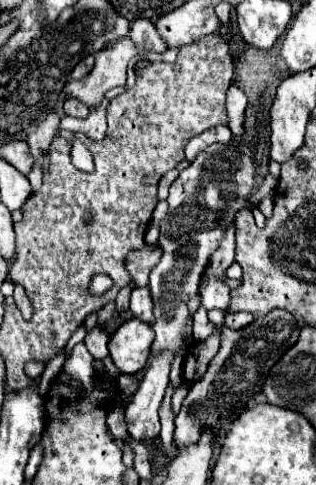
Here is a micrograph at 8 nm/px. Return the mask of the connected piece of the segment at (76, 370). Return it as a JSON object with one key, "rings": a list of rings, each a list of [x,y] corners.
{"rings":[[[76,344],[76,346],[72,348],[68,360],[64,362],[64,368],[62,368],[66,374],[78,378],[78,380],[84,384],[84,388],[86,388],[88,394],[92,392],[92,380],[94,380],[92,362],[94,362],[94,358],[92,358],[90,352],[86,350],[86,346],[84,346],[84,344]]]}

